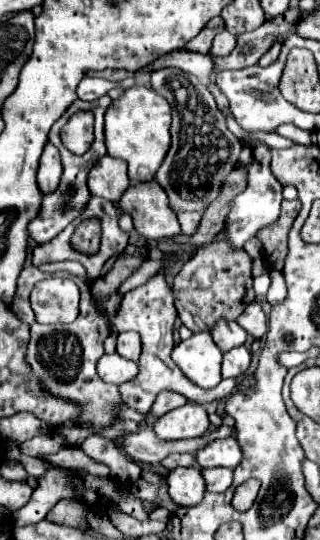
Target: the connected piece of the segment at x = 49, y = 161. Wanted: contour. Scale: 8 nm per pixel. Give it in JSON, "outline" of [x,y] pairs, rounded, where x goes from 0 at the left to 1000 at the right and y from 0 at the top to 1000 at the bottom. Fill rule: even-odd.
{"outline":[[[147,265],[134,287],[128,287],[128,306],[116,317],[116,339],[134,361],[172,357],[191,335],[191,294],[184,294],[184,280]]]}

